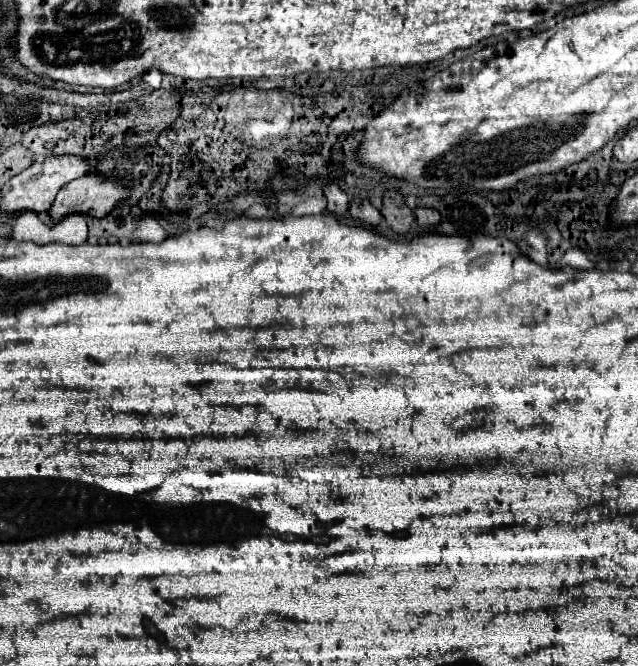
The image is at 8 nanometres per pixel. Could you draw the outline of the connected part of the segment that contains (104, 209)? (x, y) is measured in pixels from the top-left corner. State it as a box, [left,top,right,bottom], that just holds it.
[49,174,127,220]

